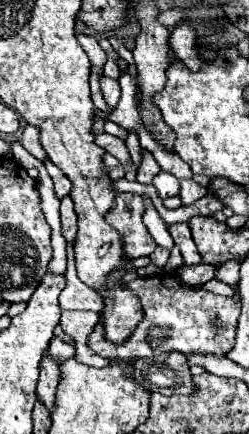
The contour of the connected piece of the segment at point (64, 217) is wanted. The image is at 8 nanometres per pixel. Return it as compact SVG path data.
M71 196L61 198L61 234L69 244L75 244L77 236L77 214Z

